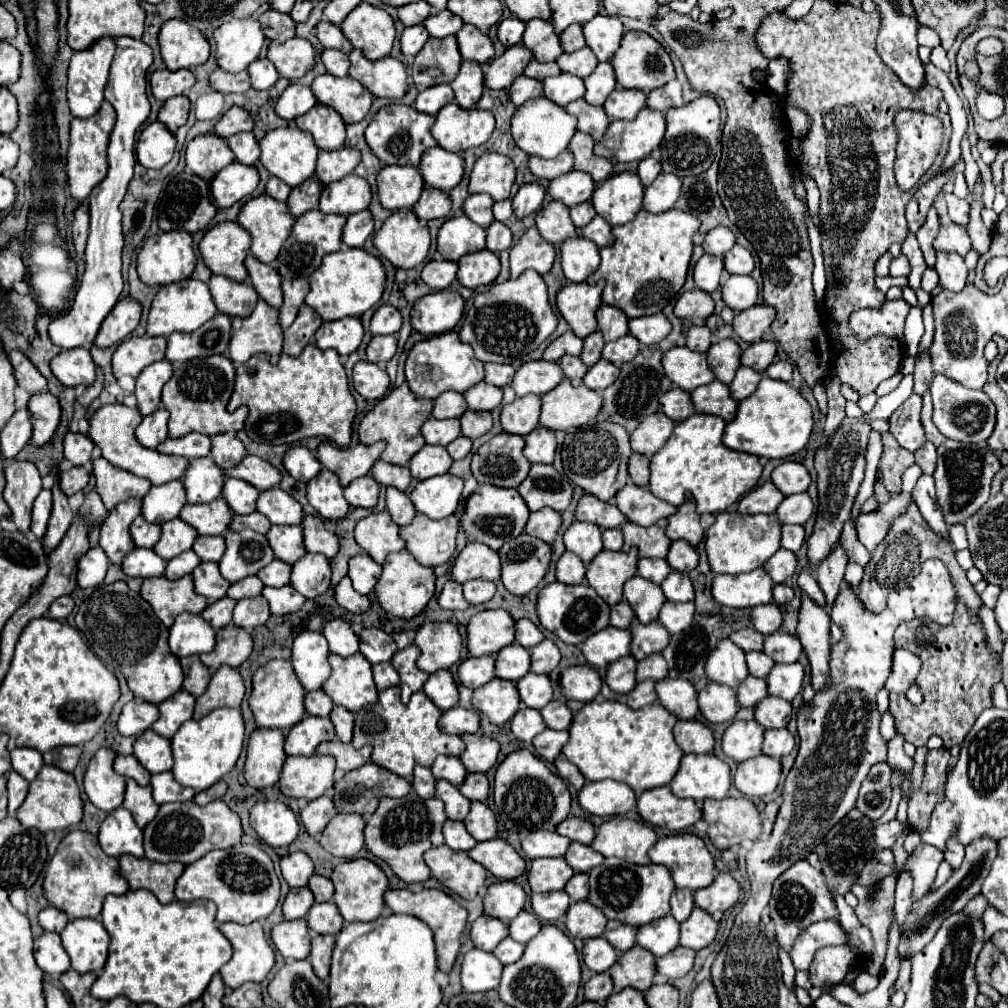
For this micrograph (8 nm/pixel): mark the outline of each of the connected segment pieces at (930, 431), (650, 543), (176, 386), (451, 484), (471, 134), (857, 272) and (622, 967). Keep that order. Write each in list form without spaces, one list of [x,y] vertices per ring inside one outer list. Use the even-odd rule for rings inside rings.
[[[926,393],[922,399],[924,399],[922,425],[924,425],[924,431],[926,431],[926,439],[932,441],[936,445],[936,449],[938,449],[938,467],[934,471],[938,505],[940,505],[944,517],[946,517],[948,525],[962,523],[962,521],[966,521],[966,517],[970,517],[974,511],[978,511],[988,501],[990,483],[992,483],[994,473],[1000,469],[1000,459],[984,443],[974,445],[974,443],[960,443],[960,441],[946,439],[938,431],[938,427],[932,423],[930,393]]]
[[[660,519],[656,525],[650,527],[640,527],[632,521],[626,521],[622,527],[624,551],[630,551],[630,547],[636,545],[640,557],[666,557],[672,543],[666,537],[666,525],[668,519]]]
[[[210,355],[186,363],[174,363],[174,375],[162,389],[162,403],[170,411],[168,437],[182,437],[192,431],[212,437],[218,433],[236,433],[244,429],[248,409],[242,407],[234,413],[226,411],[234,389],[234,373],[234,363],[226,355]]]
[[[444,473],[418,483],[410,493],[410,499],[420,513],[426,513],[432,519],[444,519],[458,509],[462,489],[464,481],[460,477]]]
[[[458,103],[444,105],[432,127],[432,135],[446,151],[460,153],[484,145],[494,131],[494,115],[482,109],[462,109]]]
[[[814,1],[812,11],[798,19],[790,21],[784,17],[784,13],[774,13],[766,17],[766,21],[760,25],[756,33],[756,43],[760,51],[768,59],[786,57],[792,63],[792,79],[788,81],[788,99],[794,101],[798,107],[806,109],[812,117],[812,129],[810,135],[800,143],[802,149],[802,163],[808,167],[810,175],[816,179],[822,199],[820,199],[820,219],[822,219],[822,249],[824,249],[824,263],[826,263],[826,275],[830,275],[830,269],[836,265],[844,273],[844,281],[838,287],[832,287],[828,291],[828,307],[832,309],[832,315],[838,323],[840,337],[844,343],[846,353],[838,357],[836,361],[836,373],[842,383],[848,383],[852,389],[856,389],[860,395],[868,395],[876,391],[878,383],[884,379],[890,379],[900,371],[900,363],[904,347],[899,340],[886,336],[875,336],[866,343],[860,342],[852,334],[848,327],[848,317],[858,311],[860,307],[880,307],[884,303],[884,293],[880,293],[874,285],[874,265],[880,255],[888,251],[892,243],[906,239],[906,217],[904,207],[912,199],[918,188],[934,178],[948,152],[949,138],[952,135],[952,127],[949,115],[940,113],[938,101],[944,97],[938,87],[932,87],[928,83],[922,85],[922,89],[906,89],[902,81],[898,81],[898,75],[882,63],[882,59],[876,53],[876,33],[880,25],[880,13],[864,13],[860,7],[854,7],[846,1]],[[898,109],[918,109],[928,111],[932,115],[938,115],[946,129],[946,140],[940,149],[933,165],[927,173],[921,177],[915,190],[900,191],[896,189],[894,181],[894,147],[896,147],[896,129],[894,129],[894,113]]]
[[[636,945],[620,955],[616,965],[610,969],[610,975],[614,981],[614,991],[622,991],[626,987],[646,991],[656,975],[656,959],[650,951]]]

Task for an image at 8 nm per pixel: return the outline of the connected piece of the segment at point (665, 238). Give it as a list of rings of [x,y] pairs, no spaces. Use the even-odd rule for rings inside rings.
[[[642,209],[634,221],[612,227],[616,241],[612,247],[600,249],[602,263],[594,275],[606,281],[602,303],[626,311],[628,317],[662,313],[662,309],[678,295],[686,281],[694,251],[694,235],[698,229],[698,219],[692,213],[678,209],[670,209],[660,215]]]

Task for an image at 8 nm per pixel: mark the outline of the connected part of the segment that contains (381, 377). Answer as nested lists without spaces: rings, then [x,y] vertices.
[[[358,361],[354,365],[352,383],[364,399],[382,399],[390,387],[388,373],[370,361]]]

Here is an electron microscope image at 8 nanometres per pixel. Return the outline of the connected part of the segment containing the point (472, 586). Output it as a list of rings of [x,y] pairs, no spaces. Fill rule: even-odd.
[[[472,579],[464,583],[464,597],[470,605],[478,605],[478,603],[486,603],[492,599],[492,595],[496,593],[496,583],[492,581],[484,581],[484,579]]]

